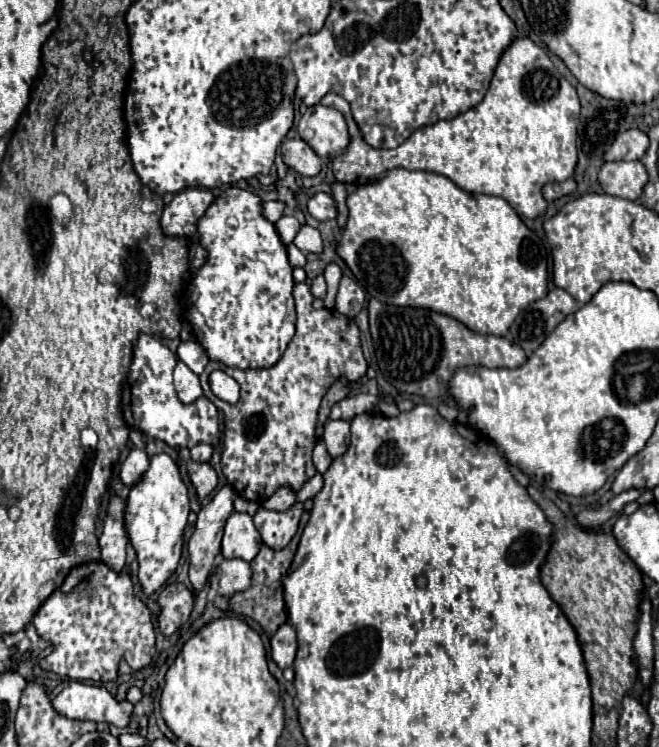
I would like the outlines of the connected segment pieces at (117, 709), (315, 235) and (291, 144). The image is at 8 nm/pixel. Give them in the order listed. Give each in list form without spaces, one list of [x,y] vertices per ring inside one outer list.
[[[63,680],[49,696],[53,708],[73,720],[107,722],[125,728],[133,716],[133,704],[129,700],[117,700],[107,688],[95,684]]]
[[[305,224],[301,226],[299,234],[295,236],[293,244],[303,252],[303,254],[321,254],[323,252],[323,242],[321,242],[321,236],[319,236],[319,230]]]
[[[291,138],[281,144],[283,162],[301,176],[317,176],[321,170],[321,158],[301,138]]]

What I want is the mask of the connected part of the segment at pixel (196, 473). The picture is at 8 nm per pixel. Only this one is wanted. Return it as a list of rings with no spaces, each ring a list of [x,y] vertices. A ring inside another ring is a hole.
[[[189,460],[187,470],[189,470],[189,478],[191,478],[193,486],[197,488],[197,494],[199,494],[201,500],[215,490],[215,486],[217,486],[217,474],[215,474],[215,470],[211,468],[209,462]]]

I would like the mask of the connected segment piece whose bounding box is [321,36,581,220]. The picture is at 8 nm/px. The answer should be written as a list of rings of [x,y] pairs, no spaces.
[[[517,36],[505,48],[505,52],[495,68],[495,74],[491,78],[491,86],[489,86],[485,98],[477,106],[469,108],[467,112],[463,112],[451,120],[419,128],[417,132],[413,132],[413,136],[409,136],[409,140],[405,140],[395,150],[375,150],[363,142],[363,136],[349,112],[349,102],[343,96],[329,92],[321,100],[321,104],[337,108],[345,116],[345,122],[349,128],[351,144],[349,144],[349,148],[345,148],[343,154],[339,154],[333,160],[335,178],[339,182],[347,182],[347,184],[365,184],[367,180],[373,180],[393,168],[437,172],[441,176],[447,176],[449,180],[453,180],[465,192],[499,196],[499,198],[507,200],[519,216],[535,220],[547,212],[547,200],[543,198],[543,192],[541,192],[543,186],[549,182],[563,182],[563,180],[571,178],[575,164],[577,164],[575,138],[578,137],[580,100],[577,98],[575,88],[555,70],[549,56],[531,38]]]

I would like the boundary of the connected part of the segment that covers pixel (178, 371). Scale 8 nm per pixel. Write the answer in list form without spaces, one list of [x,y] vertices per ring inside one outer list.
[[[181,360],[175,366],[175,388],[177,388],[177,396],[183,404],[191,404],[199,396],[203,396],[199,376],[195,372],[191,372]]]

